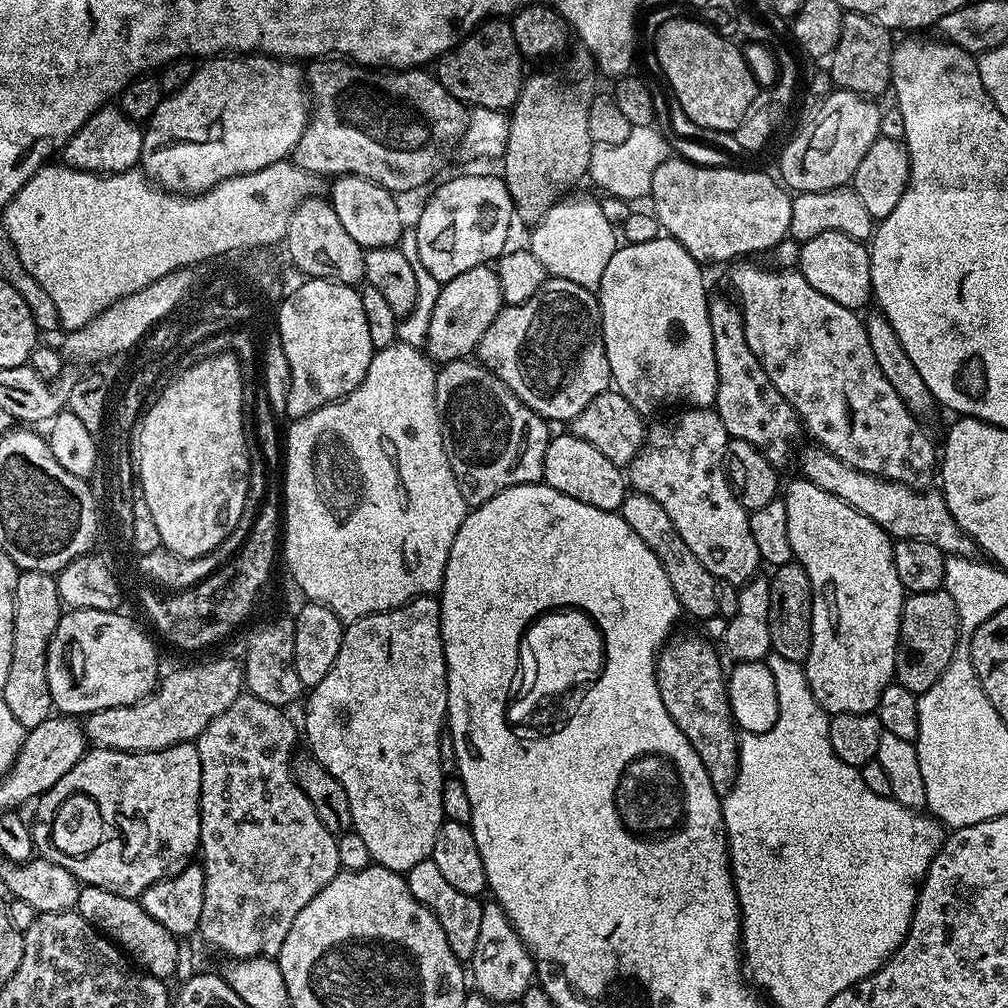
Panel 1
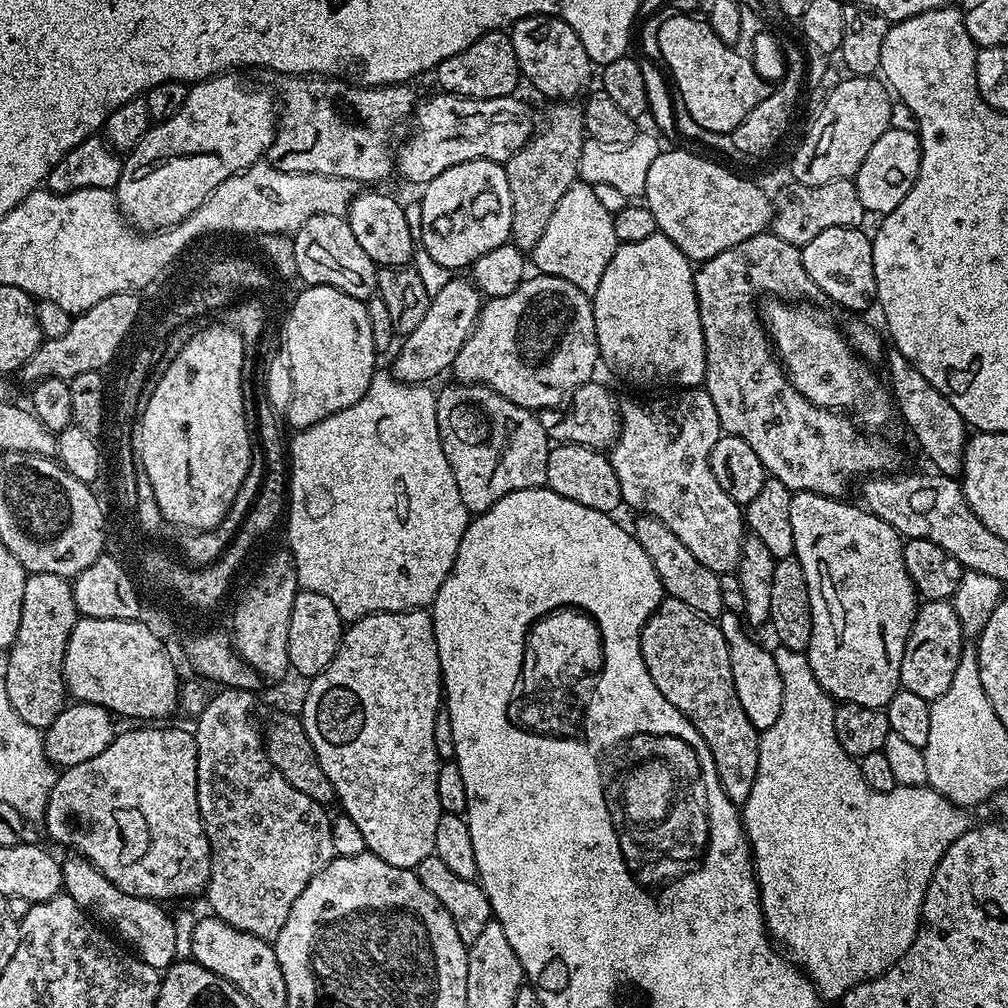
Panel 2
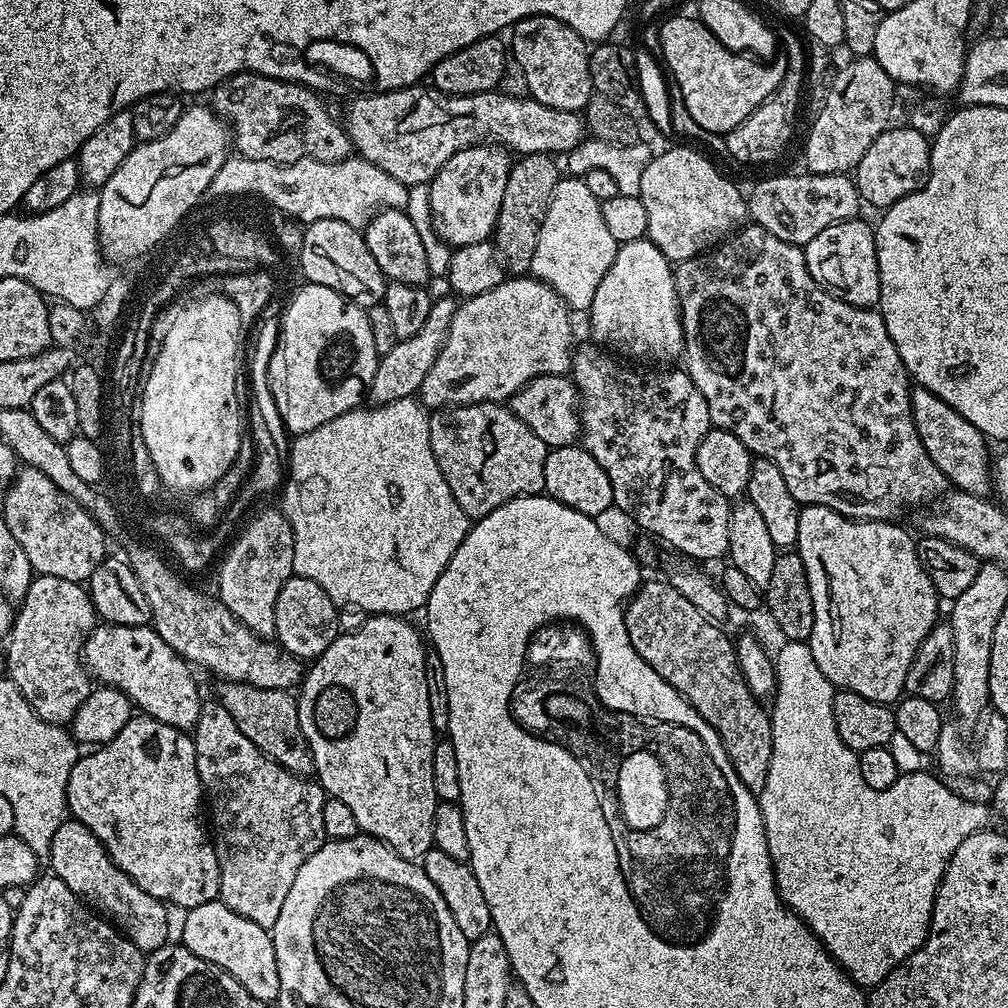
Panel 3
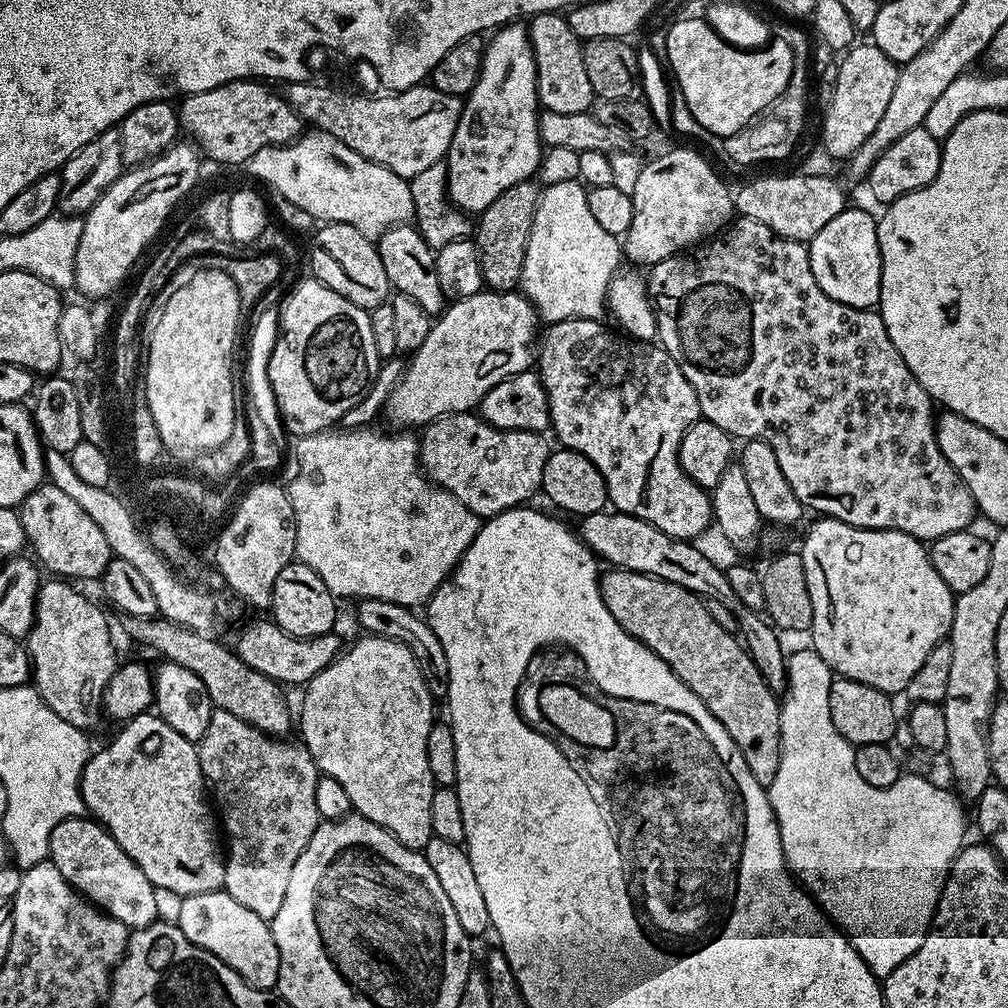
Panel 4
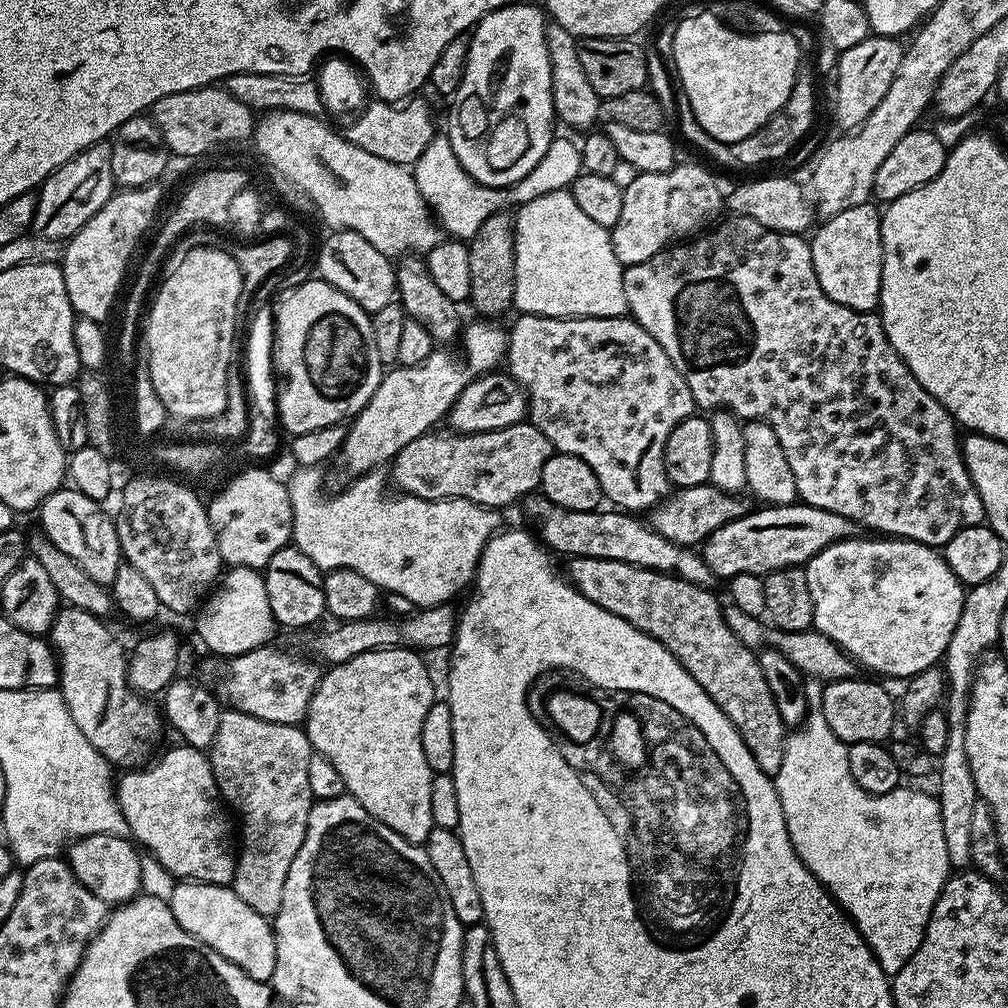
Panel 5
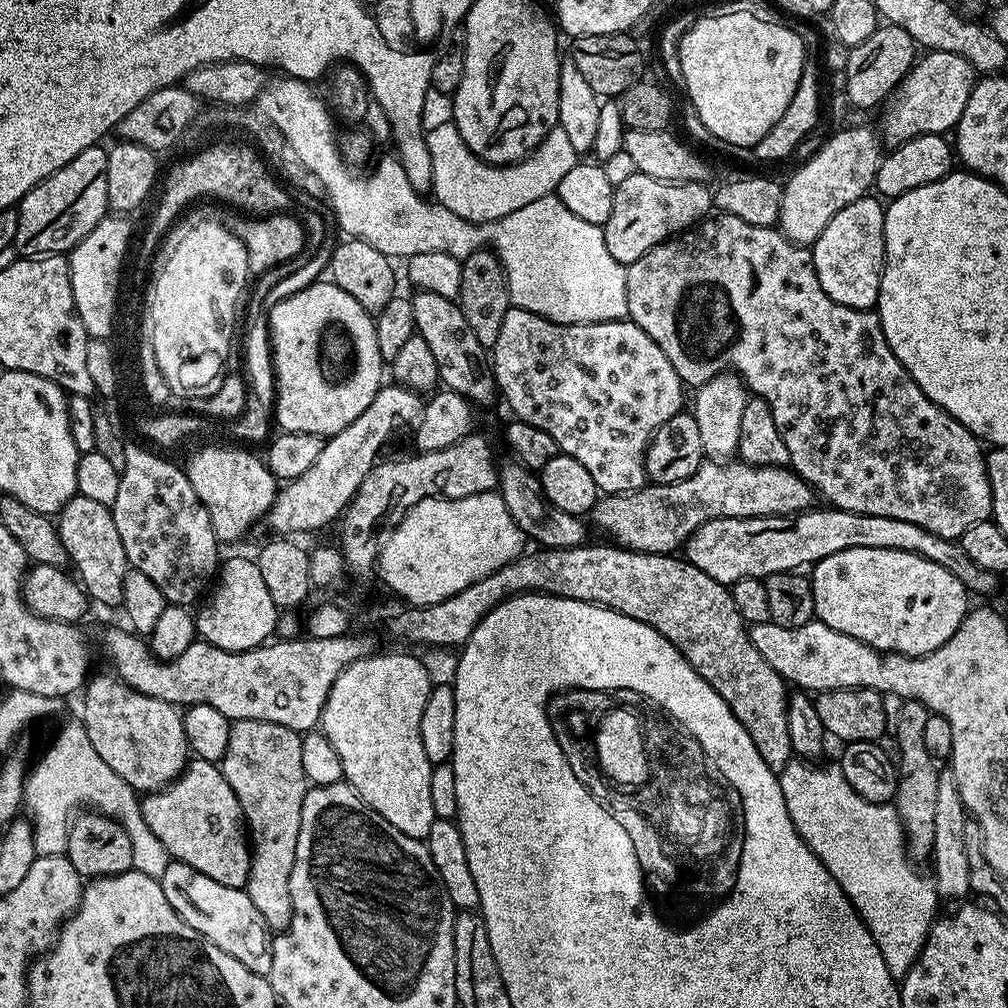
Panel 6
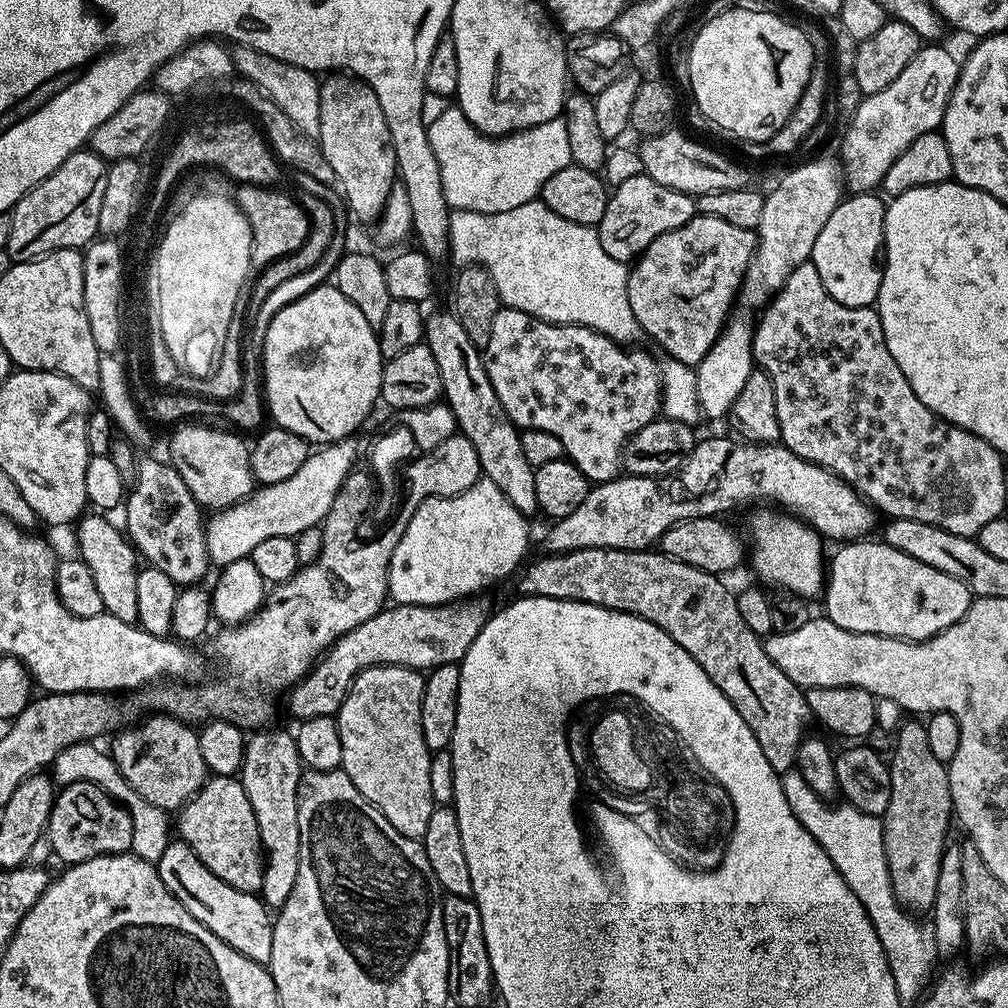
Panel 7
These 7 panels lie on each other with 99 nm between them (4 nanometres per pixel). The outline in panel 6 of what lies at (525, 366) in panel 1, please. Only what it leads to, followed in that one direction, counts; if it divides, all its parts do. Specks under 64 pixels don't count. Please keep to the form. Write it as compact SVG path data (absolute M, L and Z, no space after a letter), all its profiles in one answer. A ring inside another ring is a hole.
M399 386L381 387L380 393L346 426L346 430L338 430L338 434L327 437L322 446L322 454L312 463L306 474L298 474L298 478L287 481L277 491L272 509L266 517L266 524L276 534L296 534L292 532L312 532L315 528L324 528L328 523L339 521L348 503L354 498L358 486L362 486L362 478L370 474L370 470L381 459L380 451L384 443L399 428L404 428L419 420L422 400L417 393Z

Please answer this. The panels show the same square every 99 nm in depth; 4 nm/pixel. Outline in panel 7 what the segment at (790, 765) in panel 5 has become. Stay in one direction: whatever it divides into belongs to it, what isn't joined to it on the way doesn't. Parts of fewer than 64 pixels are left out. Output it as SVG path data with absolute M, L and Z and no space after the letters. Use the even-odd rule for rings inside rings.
M794 770L783 773L780 790L786 794L788 811L795 816L796 823L811 834L822 850L826 850L830 862L834 862L838 874L842 874L846 886L850 886L858 902L862 902L878 934L878 942L882 942L882 950L886 954L890 974L894 974L894 986L898 990L901 1005L915 1005L933 983L932 963L938 960L938 953L931 927L927 923L919 924L916 921L919 919L896 897L886 862L883 819L866 814L847 802L823 800L814 794L814 790L810 790L810 786L806 786L802 774Z

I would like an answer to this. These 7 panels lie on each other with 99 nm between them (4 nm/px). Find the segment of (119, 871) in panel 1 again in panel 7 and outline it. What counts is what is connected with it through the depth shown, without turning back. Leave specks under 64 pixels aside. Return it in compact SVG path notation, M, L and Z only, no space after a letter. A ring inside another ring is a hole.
M212 776L205 780L198 795L179 809L179 839L202 858L202 866L210 874L218 874L226 886L253 894L259 893L264 877L264 853L260 846L258 818L254 818L254 806L246 798L236 776Z

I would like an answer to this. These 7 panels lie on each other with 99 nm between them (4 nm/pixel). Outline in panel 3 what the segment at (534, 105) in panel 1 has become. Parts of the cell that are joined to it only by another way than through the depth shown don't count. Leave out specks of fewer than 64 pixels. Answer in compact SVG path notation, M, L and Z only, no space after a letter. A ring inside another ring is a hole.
M549 154L520 156L506 178L506 194L502 194L502 206L498 210L494 243L496 252L504 263L505 273L522 276L532 271L534 250L538 246L538 234L546 218L548 203L562 179L562 168L555 164Z

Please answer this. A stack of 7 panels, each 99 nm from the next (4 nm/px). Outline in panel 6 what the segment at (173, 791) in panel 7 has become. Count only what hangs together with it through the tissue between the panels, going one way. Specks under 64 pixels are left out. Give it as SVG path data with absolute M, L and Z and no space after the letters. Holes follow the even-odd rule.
M115 674L107 675L93 675L82 692L82 697L84 696L82 723L86 734L90 736L90 743L95 750L98 750L106 766L110 766L110 770L114 770L119 778L124 778L136 792L140 794L163 792L183 774L190 759L181 709L170 702L162 702L162 698L150 698L146 694L134 691Z

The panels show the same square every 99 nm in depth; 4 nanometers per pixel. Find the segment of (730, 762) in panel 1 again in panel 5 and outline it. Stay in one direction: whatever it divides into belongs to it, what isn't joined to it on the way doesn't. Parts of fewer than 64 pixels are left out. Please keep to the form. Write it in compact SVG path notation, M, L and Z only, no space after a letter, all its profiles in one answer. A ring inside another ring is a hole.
M574 556L567 564L567 579L587 600L602 606L602 610L630 622L630 626L642 630L650 638L662 642L662 646L666 646L666 650L670 650L674 658L678 658L678 662L688 671L690 678L694 678L694 682L698 682L698 686L702 686L702 690L706 690L706 694L714 698L722 714L730 718L742 742L746 742L750 754L754 754L754 762L758 762L758 766L767 776L775 778L782 766L786 729L782 717L778 714L778 706L774 706L774 694L770 694L766 678L762 678L762 666L758 666L756 661L757 653L742 646L742 642L734 638L734 630L726 626L724 609L721 601L716 601L715 591L680 580L665 572L639 568L626 562L614 562L610 558Z

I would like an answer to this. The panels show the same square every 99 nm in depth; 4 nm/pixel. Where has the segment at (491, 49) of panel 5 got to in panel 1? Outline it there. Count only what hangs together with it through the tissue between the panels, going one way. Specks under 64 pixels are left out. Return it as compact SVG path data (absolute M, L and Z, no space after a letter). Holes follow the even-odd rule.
M499 175L456 176L439 184L435 185L436 193L425 202L414 231L422 266L443 286L450 278L504 255L509 247L514 209L510 190Z

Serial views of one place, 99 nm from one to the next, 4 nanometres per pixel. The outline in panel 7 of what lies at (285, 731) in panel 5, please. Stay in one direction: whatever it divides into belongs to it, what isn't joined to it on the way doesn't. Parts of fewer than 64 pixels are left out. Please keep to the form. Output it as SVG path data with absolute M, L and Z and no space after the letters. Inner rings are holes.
M277 726L256 730L247 737L244 761L238 773L242 790L254 806L254 818L258 818L260 846L264 853L264 877L258 893L269 909L279 910L290 898L300 865L300 835L298 834L298 786L302 765L295 735L283 732Z

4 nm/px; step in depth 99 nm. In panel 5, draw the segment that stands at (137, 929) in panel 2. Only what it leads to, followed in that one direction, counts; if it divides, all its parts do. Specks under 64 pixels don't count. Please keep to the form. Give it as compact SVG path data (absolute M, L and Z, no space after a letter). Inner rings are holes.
M94 834L83 836L66 848L66 859L72 868L72 873L90 890L109 906L119 906L133 900L141 891L139 862L141 853L131 839L109 836L108 834Z

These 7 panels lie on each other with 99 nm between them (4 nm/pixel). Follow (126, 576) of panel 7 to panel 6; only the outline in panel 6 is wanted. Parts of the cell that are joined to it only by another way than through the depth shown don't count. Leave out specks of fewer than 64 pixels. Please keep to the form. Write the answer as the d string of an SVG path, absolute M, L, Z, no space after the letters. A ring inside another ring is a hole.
M82 495L73 496L58 513L58 527L62 546L66 546L71 567L93 601L100 604L122 605L122 582L130 570L126 552L114 526L111 507L94 502Z

